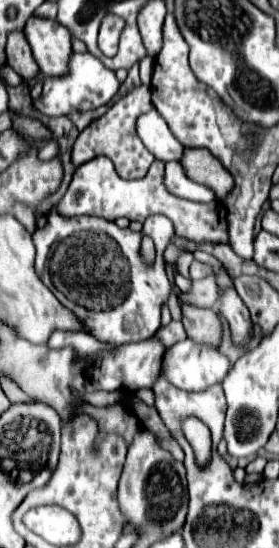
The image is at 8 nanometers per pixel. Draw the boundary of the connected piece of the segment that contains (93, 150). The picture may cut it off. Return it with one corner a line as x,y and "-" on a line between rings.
140,85
136,89
132,89
128,95
124,95
122,99
118,99
100,119
92,121
76,139
74,149
72,149
72,161
74,165
82,165
98,155
106,155
114,161
116,171
120,177
124,179
140,179
148,173
150,163
154,161
154,155
142,145
142,139
136,133
136,121
142,113
148,113
150,109
154,109
152,103
152,93
150,87

